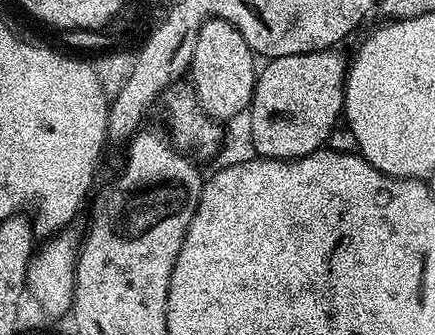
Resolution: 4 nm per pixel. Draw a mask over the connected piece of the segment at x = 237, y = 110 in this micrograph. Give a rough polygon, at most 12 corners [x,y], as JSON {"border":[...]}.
{"border":[[226,21],[198,33],[190,86],[217,121],[252,106],[257,56]]}

